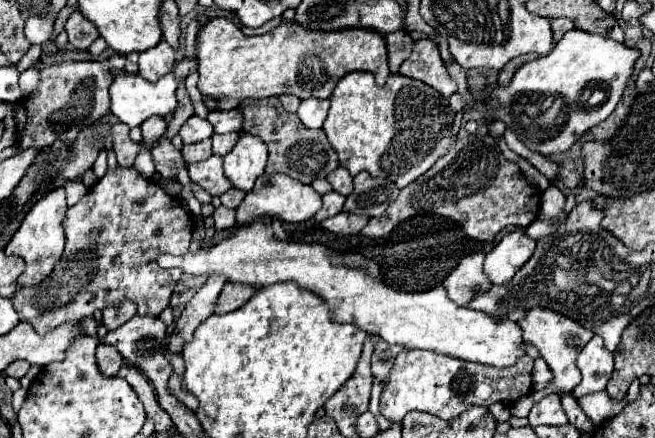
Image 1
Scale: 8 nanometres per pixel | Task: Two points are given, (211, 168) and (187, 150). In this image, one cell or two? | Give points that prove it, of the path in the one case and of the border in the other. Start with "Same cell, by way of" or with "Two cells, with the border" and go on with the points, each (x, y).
Two cells, with the border (188, 166), (197, 163), (198, 161), (209, 159), (213, 154)

